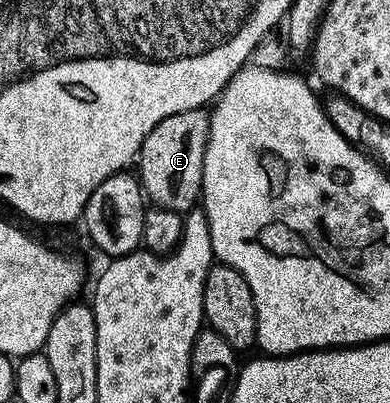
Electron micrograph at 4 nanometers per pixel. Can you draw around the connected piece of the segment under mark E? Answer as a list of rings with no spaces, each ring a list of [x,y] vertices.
[[[204,109],[174,113],[158,121],[158,125],[154,125],[154,129],[150,129],[148,136],[140,143],[138,178],[143,194],[157,208],[187,213],[197,206],[202,195],[200,182],[204,172],[209,118],[209,112]]]

